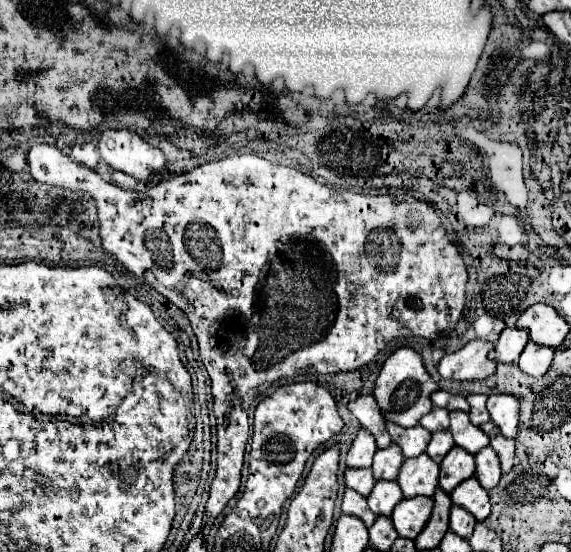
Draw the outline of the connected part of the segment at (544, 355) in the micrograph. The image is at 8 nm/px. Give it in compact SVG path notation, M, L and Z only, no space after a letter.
M528 342L524 352L520 354L518 366L530 376L544 376L552 364L552 358L554 358L554 348Z

